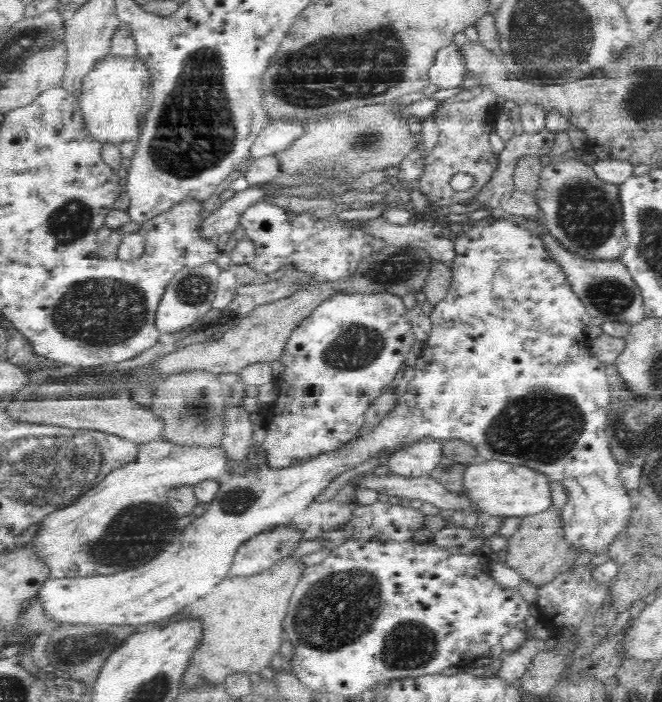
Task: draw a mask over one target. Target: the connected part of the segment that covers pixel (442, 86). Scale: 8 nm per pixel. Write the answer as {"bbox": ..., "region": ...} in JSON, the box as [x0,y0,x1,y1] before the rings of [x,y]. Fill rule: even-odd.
{"bbox":[427,46,466,90],"region":[[[450,46],[437,52],[432,66],[427,69],[427,80],[440,90],[454,89],[463,84],[466,73],[458,48]]]}

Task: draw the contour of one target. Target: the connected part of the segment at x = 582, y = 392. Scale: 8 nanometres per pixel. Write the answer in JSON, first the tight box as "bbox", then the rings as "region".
{"bbox":[38,217,631,624],"region":[[[490,217],[482,219],[474,223],[472,229],[464,232],[455,232],[452,234],[452,239],[456,247],[456,260],[454,260],[454,266],[452,266],[452,282],[450,290],[446,293],[446,296],[437,302],[434,306],[434,310],[430,312],[429,317],[432,321],[432,332],[426,337],[426,340],[422,342],[422,352],[420,357],[417,359],[413,369],[415,370],[413,379],[402,387],[401,395],[390,411],[386,411],[385,415],[369,429],[365,431],[359,431],[353,437],[342,441],[333,449],[326,449],[325,451],[316,453],[313,457],[306,460],[296,461],[289,465],[282,465],[281,467],[272,467],[270,465],[261,465],[255,472],[246,470],[243,473],[234,474],[229,477],[225,482],[222,482],[218,489],[218,494],[214,500],[207,505],[207,512],[200,517],[191,517],[189,520],[184,522],[182,526],[182,534],[177,534],[174,538],[174,542],[162,550],[158,556],[154,556],[150,562],[138,566],[138,568],[132,568],[132,570],[126,570],[126,572],[118,572],[118,574],[104,574],[92,575],[88,577],[76,577],[76,578],[64,578],[54,579],[51,578],[42,586],[41,591],[38,592],[38,596],[44,600],[44,607],[50,615],[60,619],[62,624],[66,623],[108,623],[108,624],[148,624],[153,623],[154,620],[162,618],[162,616],[170,616],[170,612],[176,612],[178,608],[202,598],[204,594],[208,594],[218,582],[222,582],[224,578],[228,578],[228,568],[232,567],[235,556],[238,549],[242,544],[245,544],[250,538],[261,534],[264,531],[270,530],[272,527],[280,524],[291,523],[293,518],[296,517],[302,510],[305,510],[315,502],[316,497],[336,478],[340,476],[342,472],[350,470],[355,466],[360,466],[372,458],[382,456],[382,454],[392,454],[396,450],[402,450],[402,448],[408,448],[410,444],[416,444],[420,440],[438,440],[439,442],[448,442],[448,440],[461,440],[466,444],[470,444],[476,448],[478,454],[476,461],[481,460],[497,460],[500,462],[507,462],[510,464],[524,466],[531,468],[536,472],[544,475],[550,483],[559,484],[566,492],[568,500],[566,505],[560,510],[561,517],[563,520],[563,528],[565,536],[570,544],[580,547],[580,550],[586,550],[593,554],[599,554],[606,551],[607,545],[616,538],[616,534],[624,528],[624,524],[627,522],[628,516],[631,515],[631,497],[629,496],[629,490],[624,485],[620,472],[622,464],[614,458],[609,447],[609,434],[608,434],[608,422],[610,414],[610,402],[611,402],[611,388],[607,377],[605,362],[598,360],[589,351],[590,339],[586,336],[586,328],[592,324],[594,319],[592,315],[587,314],[585,307],[582,302],[578,300],[578,297],[572,294],[572,291],[567,286],[567,280],[565,275],[553,262],[551,258],[543,250],[541,240],[535,232],[524,229],[524,226],[519,221],[514,221],[509,218],[504,219],[492,219]]]}

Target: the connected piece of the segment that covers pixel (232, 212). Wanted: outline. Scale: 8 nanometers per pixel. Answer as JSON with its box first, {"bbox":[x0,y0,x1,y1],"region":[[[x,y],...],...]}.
{"bbox":[197,187,272,242],"region":[[[248,187],[237,192],[232,198],[222,202],[216,210],[212,210],[206,218],[200,219],[197,237],[208,242],[224,232],[234,231],[238,227],[239,212],[249,204],[262,200],[262,196],[268,192],[272,192],[272,189]]]}

